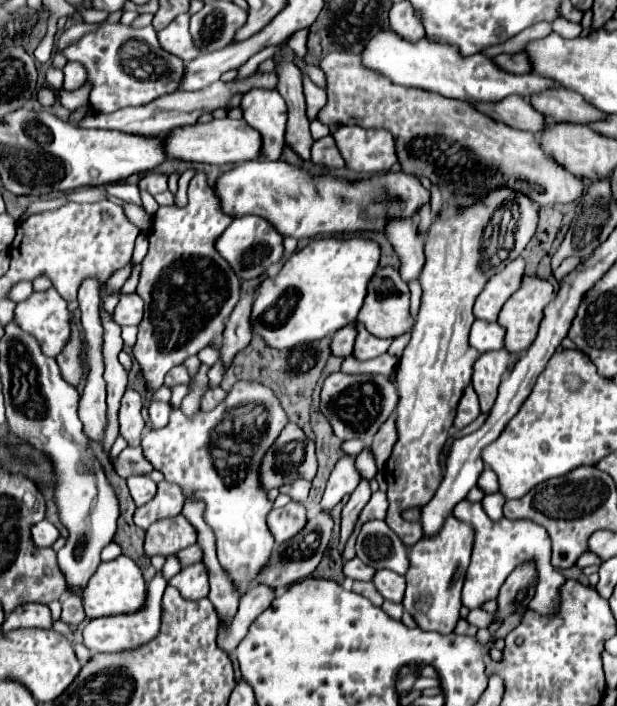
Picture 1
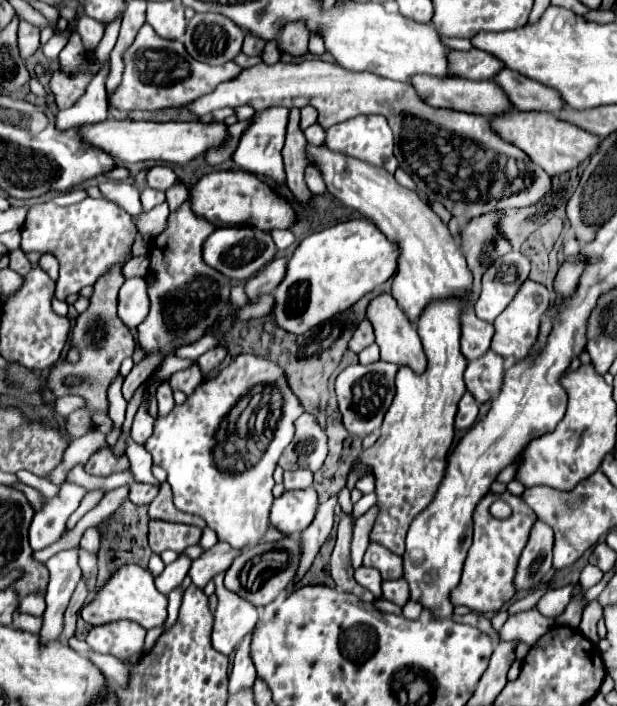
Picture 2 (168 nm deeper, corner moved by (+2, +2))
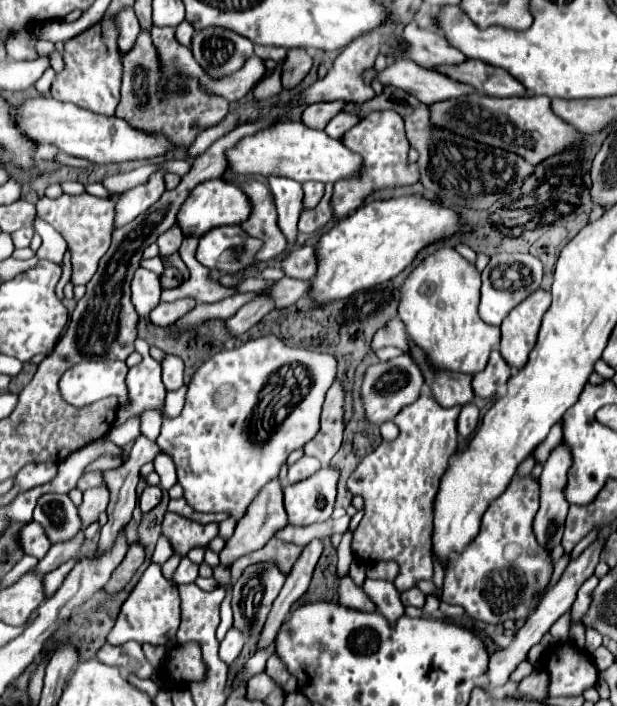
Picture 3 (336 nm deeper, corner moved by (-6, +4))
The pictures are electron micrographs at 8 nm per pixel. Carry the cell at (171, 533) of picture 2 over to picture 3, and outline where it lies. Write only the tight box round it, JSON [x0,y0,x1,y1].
[162,513,218,555]

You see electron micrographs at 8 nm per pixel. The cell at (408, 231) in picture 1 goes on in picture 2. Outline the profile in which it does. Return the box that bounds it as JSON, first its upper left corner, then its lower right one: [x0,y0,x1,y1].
[306,143,494,361]

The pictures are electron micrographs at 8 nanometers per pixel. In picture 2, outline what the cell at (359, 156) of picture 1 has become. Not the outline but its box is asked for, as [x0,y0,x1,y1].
[326,115,398,173]

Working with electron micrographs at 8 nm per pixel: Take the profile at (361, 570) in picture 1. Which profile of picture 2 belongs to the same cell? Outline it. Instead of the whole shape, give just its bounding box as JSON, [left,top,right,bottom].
[354,567,382,599]

